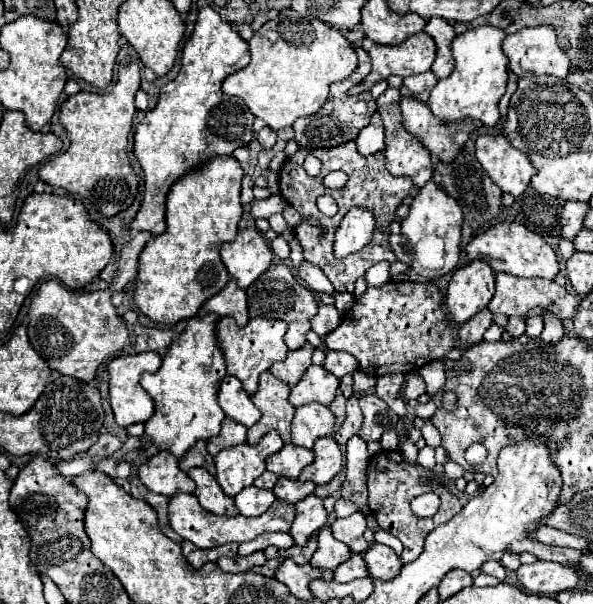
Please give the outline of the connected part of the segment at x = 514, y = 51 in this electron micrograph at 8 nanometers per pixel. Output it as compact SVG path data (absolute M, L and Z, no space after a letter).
M531 26L509 34L503 50L511 58L509 70L515 76L553 74L565 78L571 70L569 56L559 48L553 26Z

